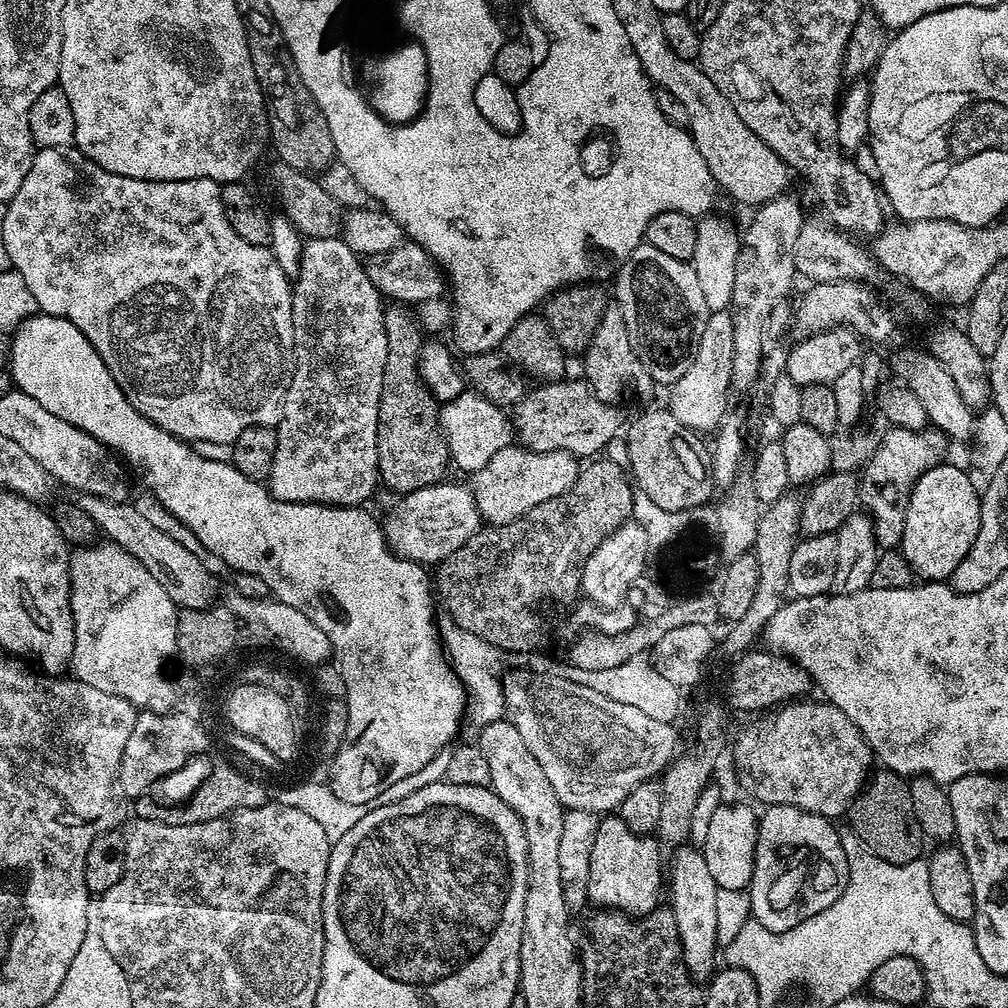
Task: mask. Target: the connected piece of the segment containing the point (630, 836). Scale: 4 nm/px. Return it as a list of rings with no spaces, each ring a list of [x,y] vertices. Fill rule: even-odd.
[[[605,815],[598,826],[594,850],[591,851],[587,899],[591,903],[593,900],[601,909],[615,910],[633,918],[650,914],[661,903],[660,849],[661,845],[651,835],[639,836],[637,832],[630,830],[630,826],[626,826],[626,822],[620,820],[619,815]]]

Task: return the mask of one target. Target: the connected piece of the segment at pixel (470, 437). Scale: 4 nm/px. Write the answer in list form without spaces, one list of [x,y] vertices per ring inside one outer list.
[[[466,390],[458,398],[439,405],[440,428],[444,431],[444,440],[448,444],[448,454],[453,465],[464,472],[475,474],[498,454],[498,450],[509,447],[510,420],[505,409],[491,404],[476,392]]]

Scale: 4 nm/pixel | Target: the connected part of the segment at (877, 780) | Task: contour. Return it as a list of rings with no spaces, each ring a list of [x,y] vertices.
[[[876,770],[871,773],[861,793],[852,801],[846,813],[851,831],[878,858],[891,864],[909,864],[925,855],[926,837],[914,818],[914,802],[910,798],[910,783],[896,772]]]

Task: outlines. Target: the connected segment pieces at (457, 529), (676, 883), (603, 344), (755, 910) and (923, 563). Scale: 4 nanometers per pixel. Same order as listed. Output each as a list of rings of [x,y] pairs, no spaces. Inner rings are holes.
[[[448,483],[431,484],[422,490],[403,493],[397,499],[400,501],[389,510],[388,517],[383,517],[382,527],[388,547],[403,560],[412,560],[416,564],[425,566],[439,565],[440,561],[445,560],[450,554],[454,554],[454,550],[461,548],[481,527],[480,512],[476,509],[476,500],[471,491],[465,485],[463,488],[460,484]]]
[[[682,846],[675,851],[675,854],[676,858],[672,864],[672,901],[670,901],[670,907],[678,922],[680,945],[684,951],[684,964],[693,978],[704,982],[718,968],[718,965],[716,965],[716,948],[718,949],[718,888],[714,882],[714,877],[710,874],[710,869],[706,866],[703,851],[699,847]]]
[[[609,303],[602,314],[602,322],[598,322],[598,330],[594,330],[588,349],[582,353],[584,360],[583,379],[594,395],[602,402],[620,406],[627,396],[635,392],[644,392],[653,387],[654,381],[642,366],[638,354],[634,354],[634,346],[630,346],[630,330],[626,330],[626,318],[622,318],[620,305]]]
[[[769,804],[763,811],[758,816],[756,865],[750,885],[751,919],[766,930],[785,932],[826,910],[846,890],[848,855],[829,817],[789,804]]]
[[[951,462],[926,470],[910,494],[906,526],[899,551],[910,562],[913,573],[924,582],[944,582],[958,570],[958,562],[970,554],[980,525],[980,498],[972,480]]]

